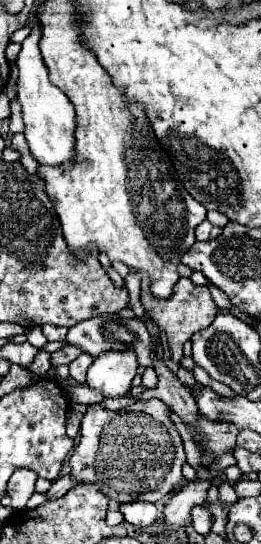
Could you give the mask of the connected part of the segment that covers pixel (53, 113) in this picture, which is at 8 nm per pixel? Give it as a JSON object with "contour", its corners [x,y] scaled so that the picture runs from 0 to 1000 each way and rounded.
{"contour":[[[123,51],[123,63],[84,77],[84,92],[61,107],[77,125],[69,140],[69,188],[84,195],[92,254],[107,261],[115,283],[153,305],[238,305],[291,287],[291,206],[261,176],[184,147],[184,125],[153,103],[146,88],[153,51]]]}

